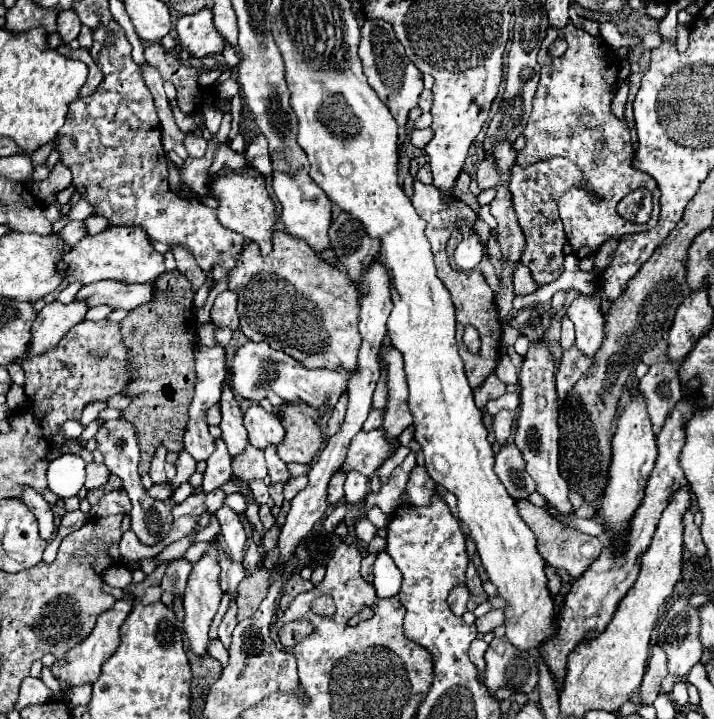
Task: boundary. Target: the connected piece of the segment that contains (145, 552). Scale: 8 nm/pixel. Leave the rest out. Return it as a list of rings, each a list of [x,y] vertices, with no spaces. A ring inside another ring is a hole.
[[[128,531],[122,535],[122,541],[120,541],[120,553],[130,559],[130,561],[140,561],[140,559],[146,559],[146,557],[154,557],[158,555],[160,551],[164,551],[164,547],[160,545],[154,545],[154,547],[148,547],[144,543],[140,543],[140,539],[136,539],[134,531]]]

